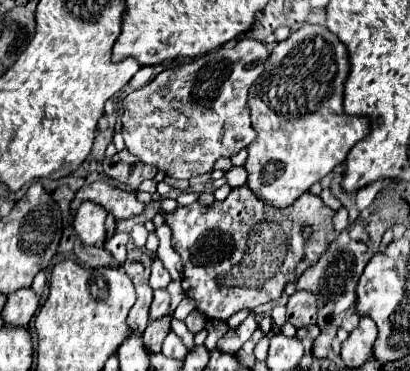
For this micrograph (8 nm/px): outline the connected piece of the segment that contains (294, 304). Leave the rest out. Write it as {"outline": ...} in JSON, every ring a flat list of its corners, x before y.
{"outline":[[296,291,288,299,288,323,292,323,296,329,308,327,316,323,316,297,310,291]]}

